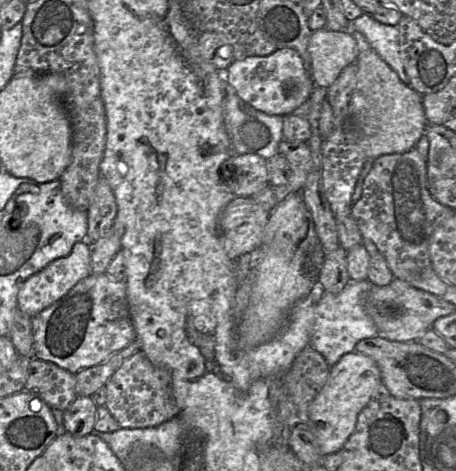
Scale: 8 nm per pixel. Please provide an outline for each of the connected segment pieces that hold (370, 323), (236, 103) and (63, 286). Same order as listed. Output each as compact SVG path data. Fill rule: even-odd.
M350 279L339 294L325 291L318 300L310 345L323 355L330 367L343 355L354 352L360 340L378 336L378 328L364 307L364 295L372 286L369 280Z
M228 83L224 99L224 123L234 154L257 154L266 160L279 153L285 116L269 115L242 100Z
M87 241L76 242L70 254L52 261L22 284L17 297L18 307L34 317L65 296L81 279L90 274L92 274L90 244Z

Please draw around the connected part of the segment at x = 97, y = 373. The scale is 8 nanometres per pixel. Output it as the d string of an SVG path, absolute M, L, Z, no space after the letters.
M134 340L107 361L76 373L75 393L77 397L91 397L98 389L105 386L109 378L125 360L138 351L140 351L140 343Z

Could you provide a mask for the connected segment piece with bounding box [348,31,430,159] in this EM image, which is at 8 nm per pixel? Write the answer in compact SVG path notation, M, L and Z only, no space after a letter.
M352 32L359 48L356 60L356 84L348 107L349 118L357 133L357 142L370 159L388 154L402 154L416 148L428 122L423 96L403 83L398 74L376 53L366 37Z

